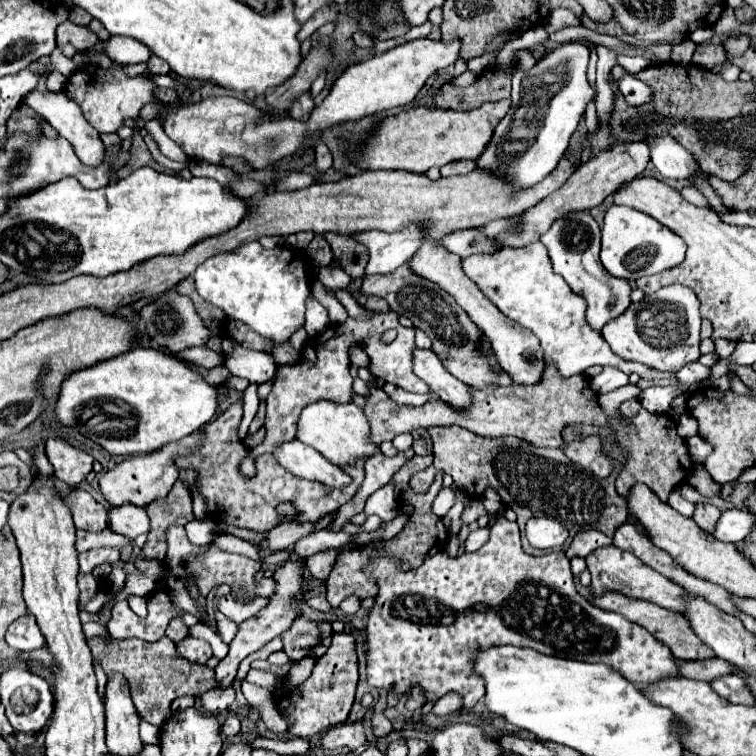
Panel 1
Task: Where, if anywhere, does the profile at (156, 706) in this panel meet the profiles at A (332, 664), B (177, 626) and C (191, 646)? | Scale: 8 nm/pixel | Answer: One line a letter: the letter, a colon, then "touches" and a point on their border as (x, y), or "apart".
A: apart
B: touches (170, 639)
C: touches (185, 658)

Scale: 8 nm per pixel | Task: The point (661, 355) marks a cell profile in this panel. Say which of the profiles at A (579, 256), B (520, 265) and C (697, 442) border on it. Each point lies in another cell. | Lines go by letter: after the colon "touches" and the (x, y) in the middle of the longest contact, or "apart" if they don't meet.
A: touches (615, 317)
B: touches (632, 360)
C: apart

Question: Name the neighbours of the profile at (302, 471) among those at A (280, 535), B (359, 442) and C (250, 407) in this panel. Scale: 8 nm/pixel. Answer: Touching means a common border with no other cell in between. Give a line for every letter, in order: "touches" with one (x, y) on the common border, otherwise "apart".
A: apart
B: touches (319, 452)
C: apart

